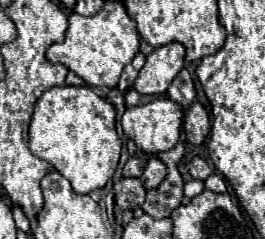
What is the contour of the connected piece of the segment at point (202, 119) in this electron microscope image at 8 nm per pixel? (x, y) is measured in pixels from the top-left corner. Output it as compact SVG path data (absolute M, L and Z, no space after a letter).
M195 100L187 112L187 120L185 120L185 134L187 134L187 142L199 146L203 144L203 140L207 138L211 130L211 122L209 122L209 114L207 110Z

